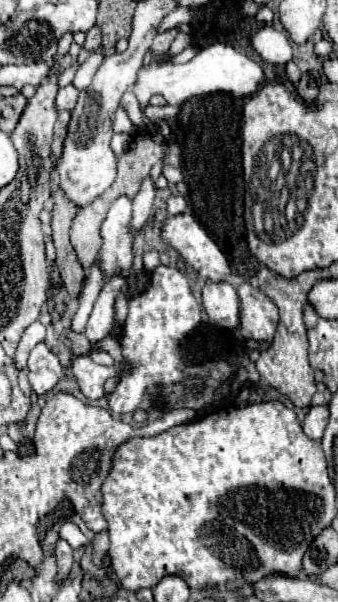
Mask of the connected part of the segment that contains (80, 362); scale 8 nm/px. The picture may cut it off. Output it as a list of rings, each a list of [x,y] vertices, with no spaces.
[[[77,354],[73,356],[71,364],[73,376],[79,384],[79,390],[89,398],[89,400],[99,400],[105,396],[103,384],[109,376],[115,376],[113,366],[99,366],[95,364],[87,354]]]

